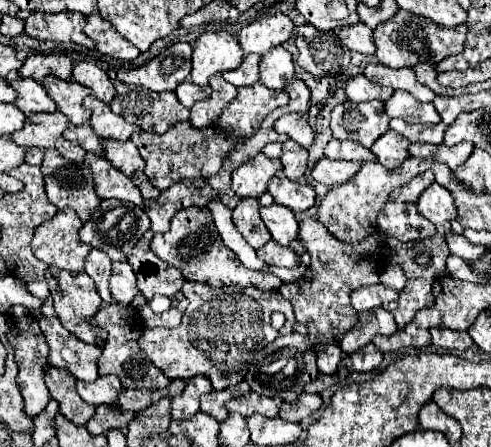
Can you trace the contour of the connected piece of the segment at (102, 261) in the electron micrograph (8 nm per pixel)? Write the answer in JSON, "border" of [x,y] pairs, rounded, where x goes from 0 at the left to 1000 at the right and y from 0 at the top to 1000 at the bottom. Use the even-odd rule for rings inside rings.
{"border":[[[189,555],[185,568],[173,577],[173,609],[189,622],[193,631],[193,644],[202,653],[202,662],[210,667],[210,676],[230,676],[230,662],[226,662],[226,649],[222,649],[222,622],[226,622],[226,577]]]}

